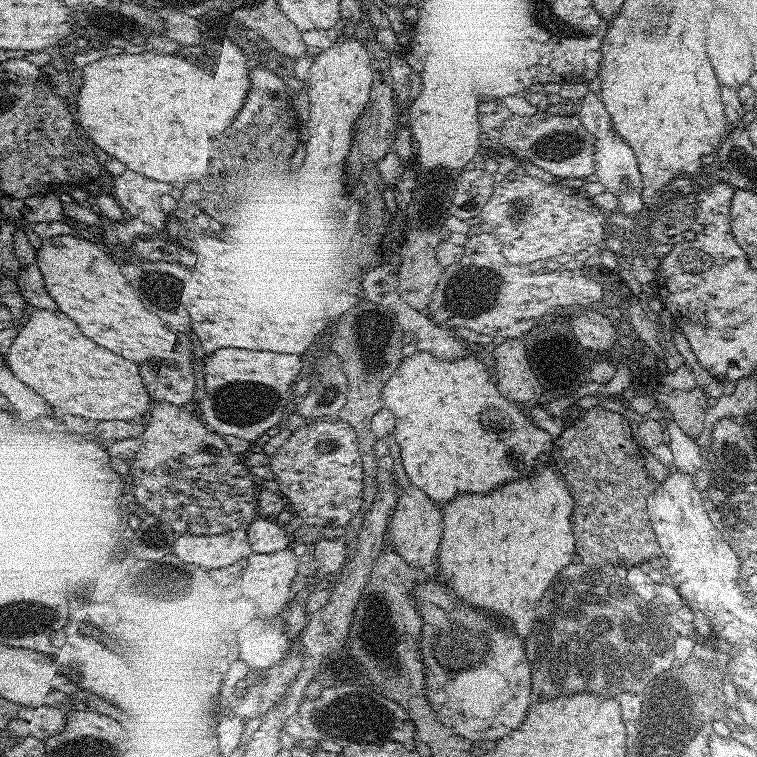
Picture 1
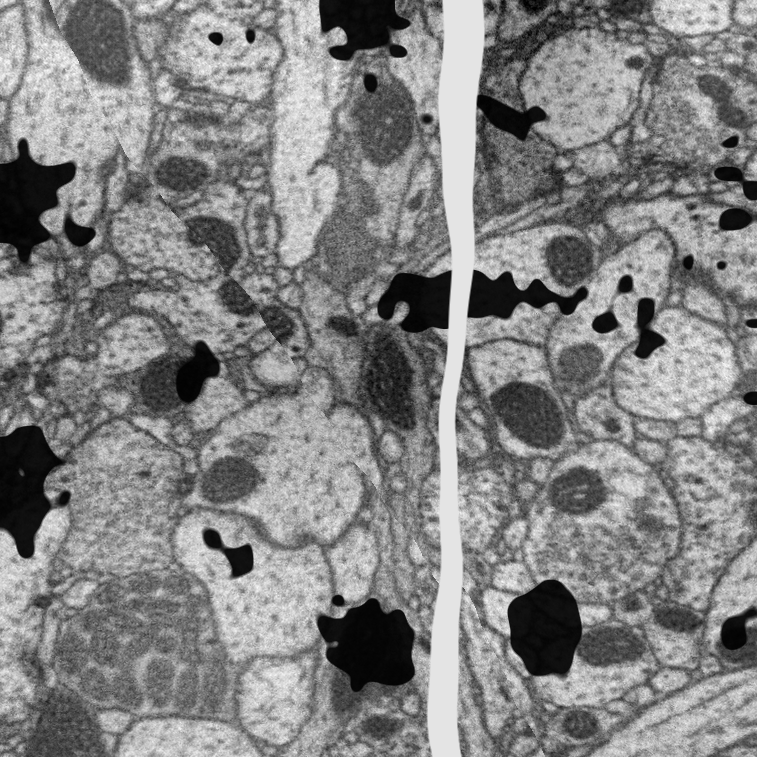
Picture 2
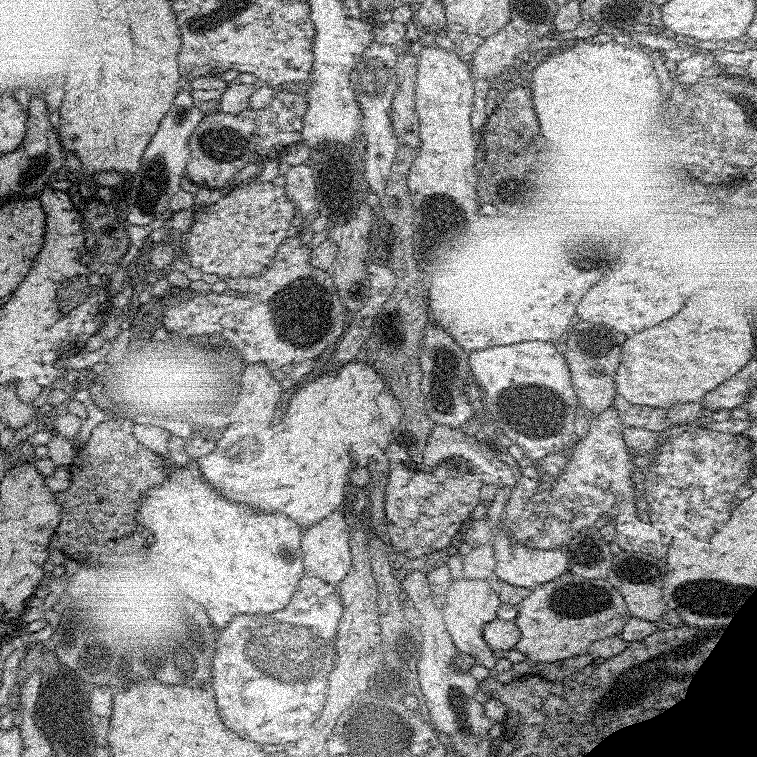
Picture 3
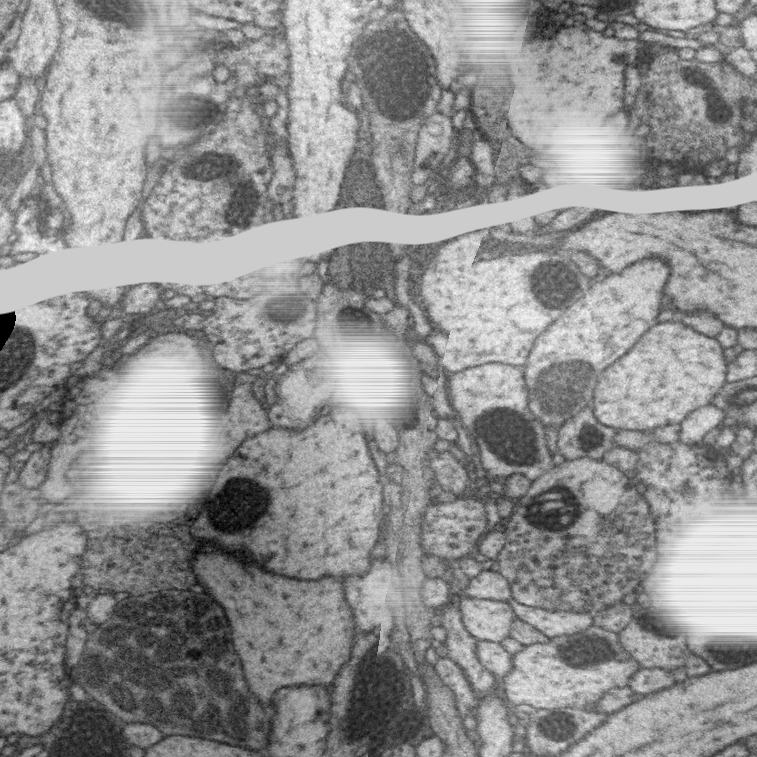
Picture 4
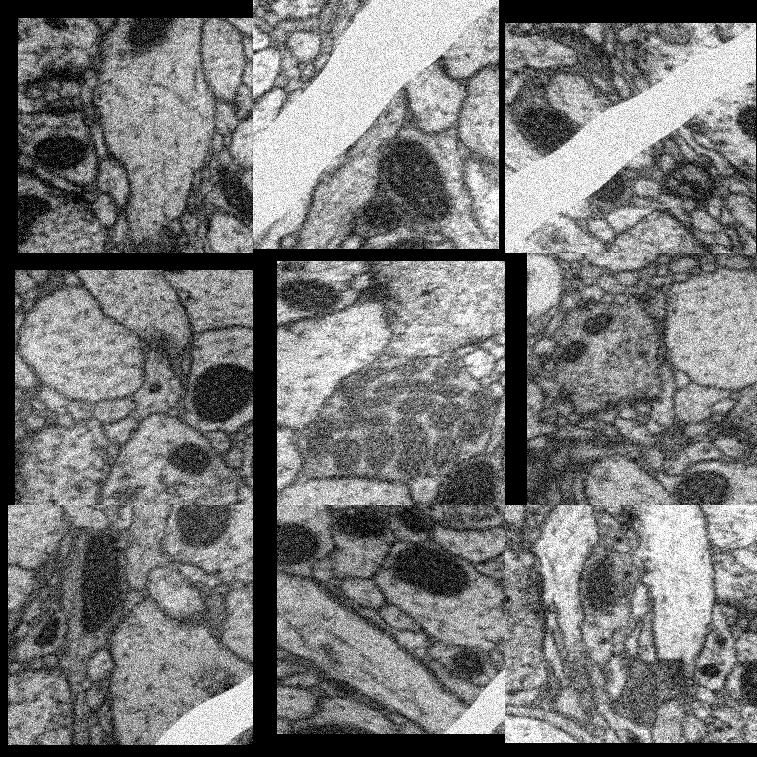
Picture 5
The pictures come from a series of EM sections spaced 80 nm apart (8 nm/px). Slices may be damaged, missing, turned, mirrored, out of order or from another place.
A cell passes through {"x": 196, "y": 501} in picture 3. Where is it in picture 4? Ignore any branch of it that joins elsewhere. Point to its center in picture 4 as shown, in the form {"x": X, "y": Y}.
{"x": 283, "y": 632}

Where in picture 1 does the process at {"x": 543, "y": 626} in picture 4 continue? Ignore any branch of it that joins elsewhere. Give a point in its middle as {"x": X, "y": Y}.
{"x": 220, "y": 552}

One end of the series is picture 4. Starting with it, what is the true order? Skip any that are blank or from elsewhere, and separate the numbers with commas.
4, 2, 5, 1, 3

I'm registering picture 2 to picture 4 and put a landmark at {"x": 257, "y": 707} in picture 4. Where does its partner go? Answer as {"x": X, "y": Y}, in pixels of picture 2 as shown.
{"x": 236, "y": 686}

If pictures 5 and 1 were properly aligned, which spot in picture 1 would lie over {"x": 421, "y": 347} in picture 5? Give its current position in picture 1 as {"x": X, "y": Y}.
{"x": 593, "y": 561}

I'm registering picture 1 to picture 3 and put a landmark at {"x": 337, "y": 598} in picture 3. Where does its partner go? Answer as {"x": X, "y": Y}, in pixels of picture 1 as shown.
{"x": 411, "y": 573}

